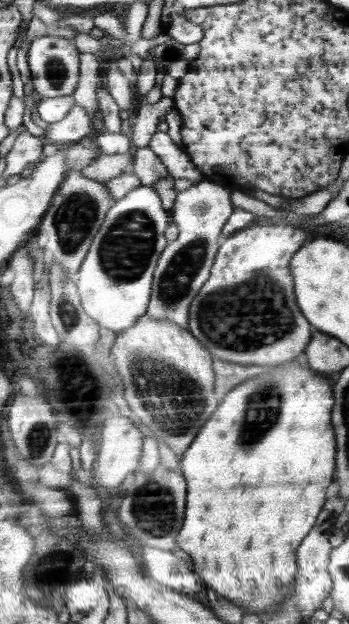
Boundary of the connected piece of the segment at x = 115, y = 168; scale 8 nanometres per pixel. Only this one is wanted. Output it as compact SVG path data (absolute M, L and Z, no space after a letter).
M136 149L116 155L102 154L90 166L83 169L83 175L107 183L122 173L129 172L135 154Z

